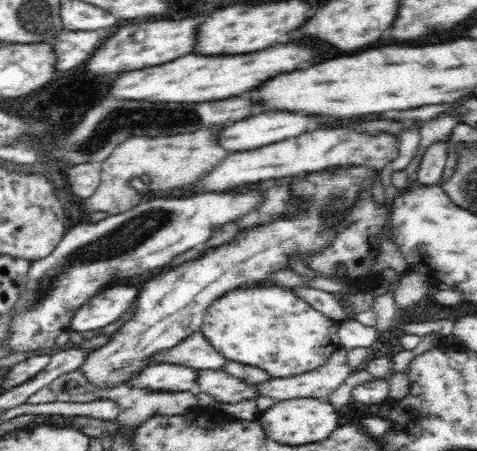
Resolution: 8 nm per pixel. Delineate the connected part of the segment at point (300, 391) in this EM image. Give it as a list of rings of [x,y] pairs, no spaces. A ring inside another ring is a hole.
[[[341,346],[332,353],[326,364],[293,377],[273,378],[259,384],[259,394],[276,400],[290,398],[324,398],[332,394],[356,371],[348,364],[347,347]]]

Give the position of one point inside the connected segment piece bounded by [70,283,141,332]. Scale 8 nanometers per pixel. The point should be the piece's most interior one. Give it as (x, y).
(104, 308)

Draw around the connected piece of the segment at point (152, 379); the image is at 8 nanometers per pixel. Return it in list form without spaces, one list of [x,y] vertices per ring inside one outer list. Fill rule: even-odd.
[[[170,362],[152,364],[131,380],[131,386],[172,392],[197,391],[199,372],[195,368]]]

